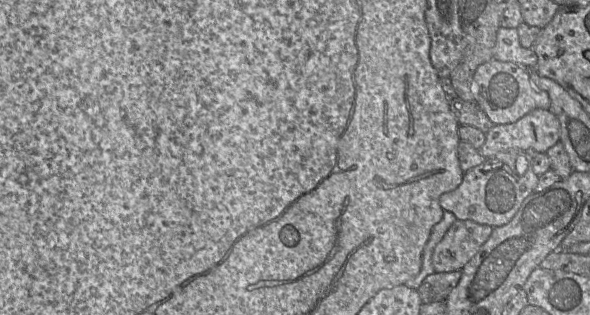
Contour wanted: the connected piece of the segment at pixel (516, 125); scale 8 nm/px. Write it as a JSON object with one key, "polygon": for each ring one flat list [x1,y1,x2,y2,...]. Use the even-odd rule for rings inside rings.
{"polygon":[[536,108,509,124,494,124,479,149,485,158,511,149,546,153,560,141,560,123,549,110]]}

